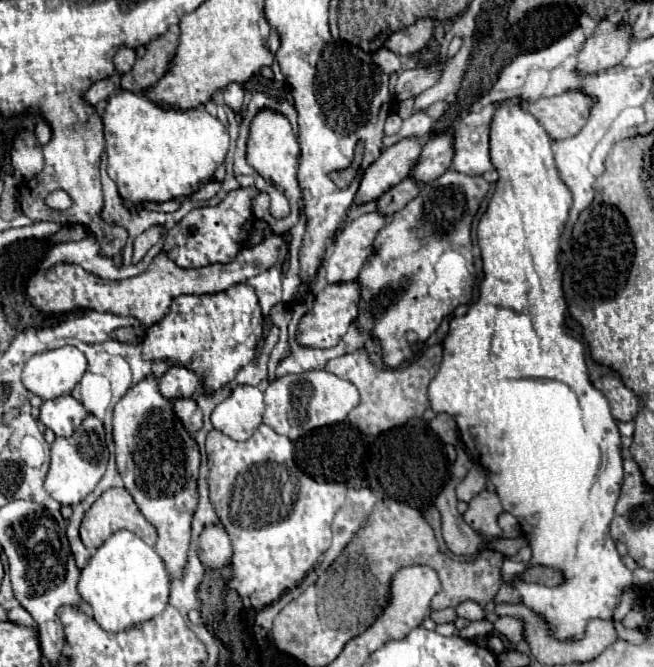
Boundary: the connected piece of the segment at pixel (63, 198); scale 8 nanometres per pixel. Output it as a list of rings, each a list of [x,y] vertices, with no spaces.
[[[58,189],[58,191],[52,191],[52,193],[48,195],[46,203],[48,203],[48,207],[58,209],[58,211],[64,211],[64,209],[70,209],[70,207],[72,207],[70,195],[68,195],[66,191],[60,191],[60,189]]]

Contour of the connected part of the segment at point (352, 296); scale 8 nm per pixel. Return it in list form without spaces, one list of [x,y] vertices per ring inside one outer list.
[[[356,281],[326,285],[324,289],[320,289],[314,297],[310,311],[298,323],[298,337],[296,337],[298,345],[312,347],[312,349],[334,347],[344,337],[344,333],[348,331],[348,325],[356,319],[358,297],[360,297],[360,287]]]

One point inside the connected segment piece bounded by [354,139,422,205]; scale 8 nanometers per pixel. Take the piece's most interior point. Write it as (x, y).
(396, 162)

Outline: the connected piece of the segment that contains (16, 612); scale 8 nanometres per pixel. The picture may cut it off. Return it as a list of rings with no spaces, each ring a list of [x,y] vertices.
[[[12,607],[10,611],[8,611],[8,619],[12,621],[12,623],[18,623],[18,625],[28,625],[28,627],[32,627],[32,629],[36,629],[36,623],[30,623],[30,619],[32,619],[32,615],[24,609],[24,607]]]

